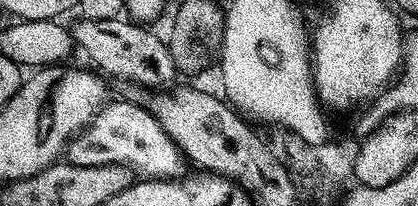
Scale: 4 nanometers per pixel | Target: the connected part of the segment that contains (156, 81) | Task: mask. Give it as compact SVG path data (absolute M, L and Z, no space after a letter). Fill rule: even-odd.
M125 18L113 20L89 21L80 19L71 33L76 47L89 54L90 60L97 65L96 69L104 75L111 75L149 90L164 89L177 76L171 50L166 41L155 33L149 32L144 25ZM126 20L126 21L125 21ZM107 73L107 74L106 74Z

